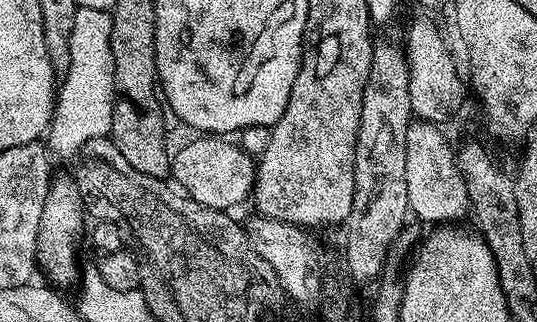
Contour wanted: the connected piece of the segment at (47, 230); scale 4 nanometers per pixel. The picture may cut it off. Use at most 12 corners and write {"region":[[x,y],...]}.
{"region":[[55,178],[37,229],[37,268],[79,282],[86,224],[74,181]]}

